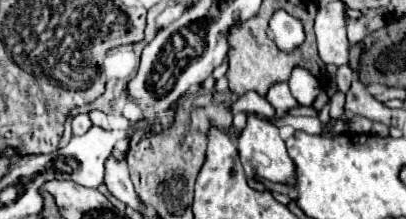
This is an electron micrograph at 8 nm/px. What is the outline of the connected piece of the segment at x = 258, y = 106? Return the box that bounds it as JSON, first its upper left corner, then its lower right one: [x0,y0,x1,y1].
[233,92,275,118]

